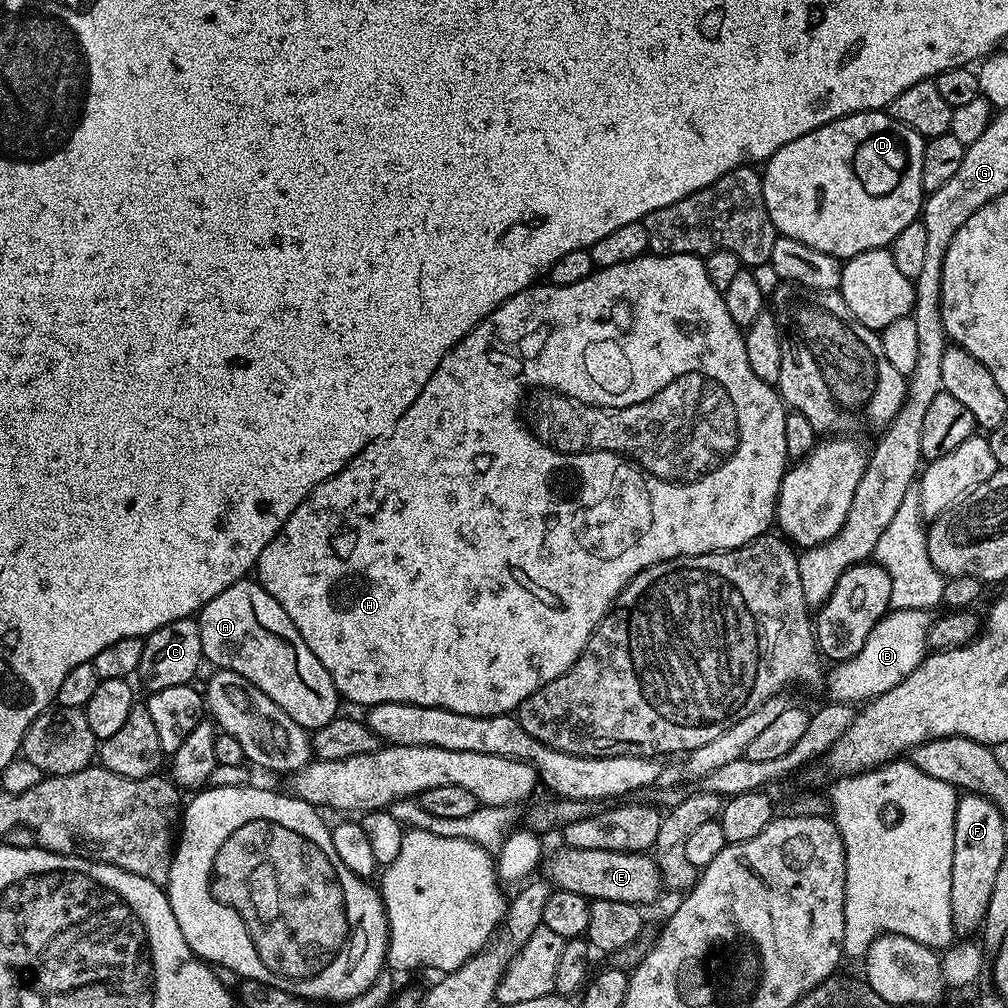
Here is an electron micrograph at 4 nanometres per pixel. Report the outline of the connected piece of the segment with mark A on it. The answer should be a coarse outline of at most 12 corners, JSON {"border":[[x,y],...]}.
{"border":[[255,579],[198,613],[204,660],[305,730],[341,711],[326,666]]}

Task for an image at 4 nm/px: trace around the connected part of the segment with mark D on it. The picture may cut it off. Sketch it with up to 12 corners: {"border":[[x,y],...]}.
{"border":[[887,111],[763,165],[777,233],[841,262],[917,223],[925,137]]}

